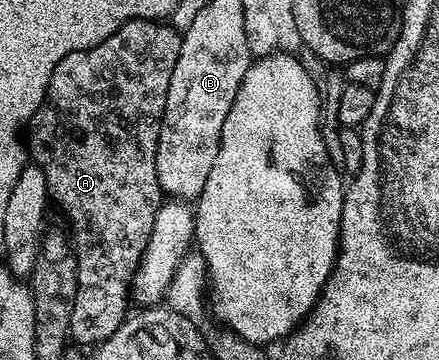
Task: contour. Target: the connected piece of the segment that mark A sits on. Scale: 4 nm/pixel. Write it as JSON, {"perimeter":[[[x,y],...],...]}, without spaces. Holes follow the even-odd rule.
{"perimeter":[[[137,16],[129,18],[120,23],[109,38],[102,40],[89,50],[79,50],[70,52],[70,56],[63,58],[54,68],[52,79],[48,85],[48,94],[41,101],[40,108],[36,112],[35,118],[30,123],[32,130],[32,146],[30,142],[30,154],[34,157],[35,165],[44,169],[44,174],[48,177],[48,185],[51,193],[58,201],[64,205],[64,210],[68,213],[68,218],[72,221],[70,229],[70,241],[74,247],[76,255],[76,295],[74,304],[70,312],[69,335],[80,342],[93,342],[99,344],[104,342],[124,323],[126,313],[129,311],[130,287],[132,278],[136,274],[136,269],[140,267],[140,258],[144,254],[146,244],[152,235],[154,226],[154,216],[159,212],[162,205],[162,191],[158,172],[156,171],[156,142],[160,138],[160,121],[164,119],[164,109],[166,108],[166,92],[170,88],[170,76],[174,76],[174,64],[178,64],[178,52],[180,51],[181,31],[175,30],[172,26],[167,26],[167,21],[157,20],[152,16]],[[84,90],[92,94],[92,110],[84,107]]]}

